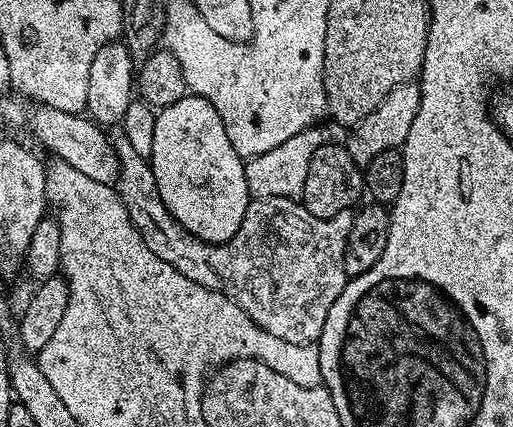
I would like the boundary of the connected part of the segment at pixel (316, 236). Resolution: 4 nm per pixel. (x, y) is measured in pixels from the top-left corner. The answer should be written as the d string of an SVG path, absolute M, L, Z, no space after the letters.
M128 151L120 154L115 193L123 203L143 243L147 243L149 250L159 255L163 263L171 263L171 267L175 267L179 275L191 279L196 285L202 285L205 289L228 297L236 303L238 309L245 312L245 316L259 327L263 327L263 331L271 331L275 339L283 339L287 343L311 345L320 337L323 323L327 319L327 311L331 311L331 303L339 299L347 280L341 260L347 235L353 226L352 212L346 211L334 217L319 219L308 213L300 200L292 197L259 197L250 200L247 211L243 215L243 223L239 223L239 231L235 231L231 239L213 245L209 241L200 241L195 235L191 235L169 214L167 207L159 199L153 170L149 168L146 158Z

